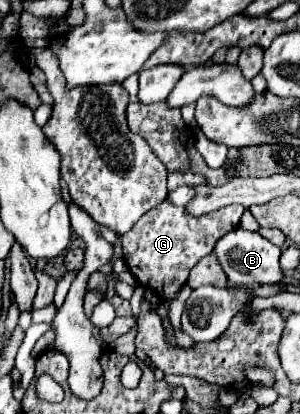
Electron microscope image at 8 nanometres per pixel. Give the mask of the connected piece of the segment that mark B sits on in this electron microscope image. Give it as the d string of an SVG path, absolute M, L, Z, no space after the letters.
M234 229L226 233L226 237L220 237L214 255L218 257L218 263L222 265L224 273L228 275L228 281L232 285L268 285L268 283L280 283L282 281L282 269L278 265L280 259L280 249L264 239L260 233L244 231L244 229Z

